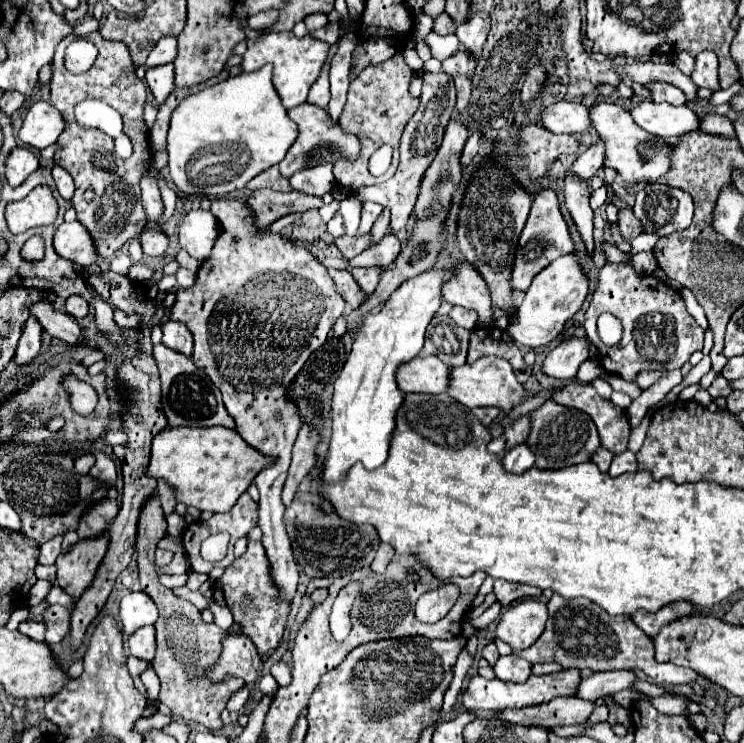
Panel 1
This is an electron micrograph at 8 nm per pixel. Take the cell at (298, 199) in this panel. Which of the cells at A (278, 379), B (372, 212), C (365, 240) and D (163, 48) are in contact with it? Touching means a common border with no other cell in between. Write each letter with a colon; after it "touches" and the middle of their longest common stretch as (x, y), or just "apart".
A: touches (250, 217)
B: apart
C: apart
D: apart

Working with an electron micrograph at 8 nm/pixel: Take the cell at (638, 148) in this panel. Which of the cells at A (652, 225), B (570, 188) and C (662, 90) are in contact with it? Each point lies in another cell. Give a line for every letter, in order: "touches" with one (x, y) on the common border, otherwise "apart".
A: touches (647, 183)
B: apart
C: apart

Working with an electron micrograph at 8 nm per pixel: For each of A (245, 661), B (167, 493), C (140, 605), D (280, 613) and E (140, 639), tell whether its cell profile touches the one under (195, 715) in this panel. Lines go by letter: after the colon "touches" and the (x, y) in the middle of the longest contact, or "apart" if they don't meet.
A: touches (219, 660)
B: touches (161, 505)
C: touches (152, 602)
D: touches (241, 626)
E: touches (155, 643)

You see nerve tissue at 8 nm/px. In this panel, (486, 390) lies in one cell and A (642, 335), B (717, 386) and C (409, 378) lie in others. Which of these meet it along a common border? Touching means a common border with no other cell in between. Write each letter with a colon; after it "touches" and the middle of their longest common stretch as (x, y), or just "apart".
A: apart
B: apart
C: touches (450, 381)

